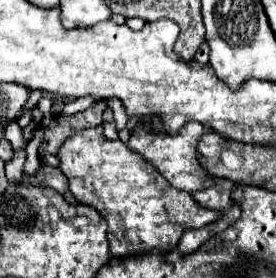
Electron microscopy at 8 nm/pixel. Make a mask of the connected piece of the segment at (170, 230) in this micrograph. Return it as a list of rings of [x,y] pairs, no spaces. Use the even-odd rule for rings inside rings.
[[[102,126],[86,128],[74,136],[70,136],[60,146],[60,170],[68,178],[68,188],[76,196],[78,202],[94,206],[108,222],[108,240],[112,248],[112,256],[116,258],[130,258],[144,252],[158,250],[162,254],[176,248],[182,232],[186,228],[202,228],[222,218],[220,210],[210,210],[200,206],[190,192],[174,188],[142,154],[128,148],[122,140],[108,140],[104,136]]]

